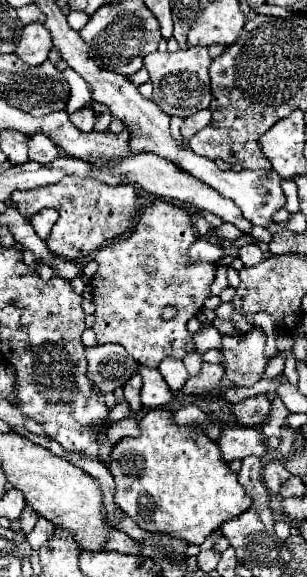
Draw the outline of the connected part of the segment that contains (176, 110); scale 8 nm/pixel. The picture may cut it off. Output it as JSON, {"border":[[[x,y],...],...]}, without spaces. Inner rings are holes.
{"border":[[[195,46],[177,52],[153,52],[145,56],[145,68],[153,82],[153,100],[169,116],[193,116],[197,110],[209,108],[211,86],[209,86],[211,56],[207,46]]]}

